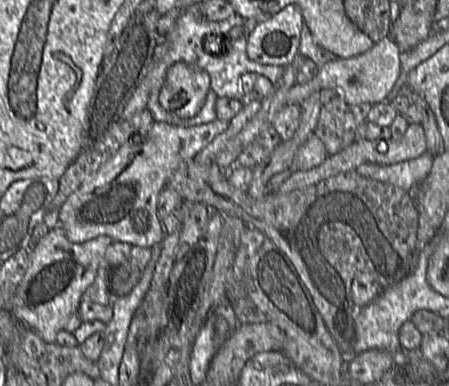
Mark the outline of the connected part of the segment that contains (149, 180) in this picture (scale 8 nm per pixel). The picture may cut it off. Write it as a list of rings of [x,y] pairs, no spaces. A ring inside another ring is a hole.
[[[216,119],[212,122],[184,127],[154,121],[142,142],[129,140],[123,144],[117,153],[102,165],[94,176],[85,181],[74,191],[59,209],[59,226],[73,243],[83,243],[98,236],[109,236],[114,242],[126,242],[133,246],[151,248],[161,244],[165,238],[161,219],[158,216],[158,197],[168,178],[182,161],[193,159],[212,140],[224,132],[229,121]]]

